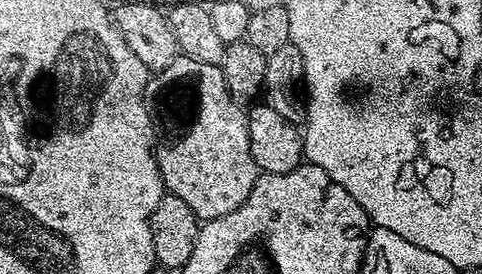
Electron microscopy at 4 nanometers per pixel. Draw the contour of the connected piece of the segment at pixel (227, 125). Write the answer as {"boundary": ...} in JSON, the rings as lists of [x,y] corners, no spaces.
{"boundary":[[[177,54],[170,66],[159,72],[158,79],[164,83],[180,83],[176,87],[176,96],[164,103],[164,135],[162,131],[154,147],[156,164],[167,194],[182,197],[182,201],[194,209],[196,218],[201,221],[222,217],[238,209],[238,205],[250,197],[250,189],[254,189],[258,178],[258,168],[250,153],[245,108],[236,103],[230,89],[226,89],[224,75],[217,64],[194,61]]]}

